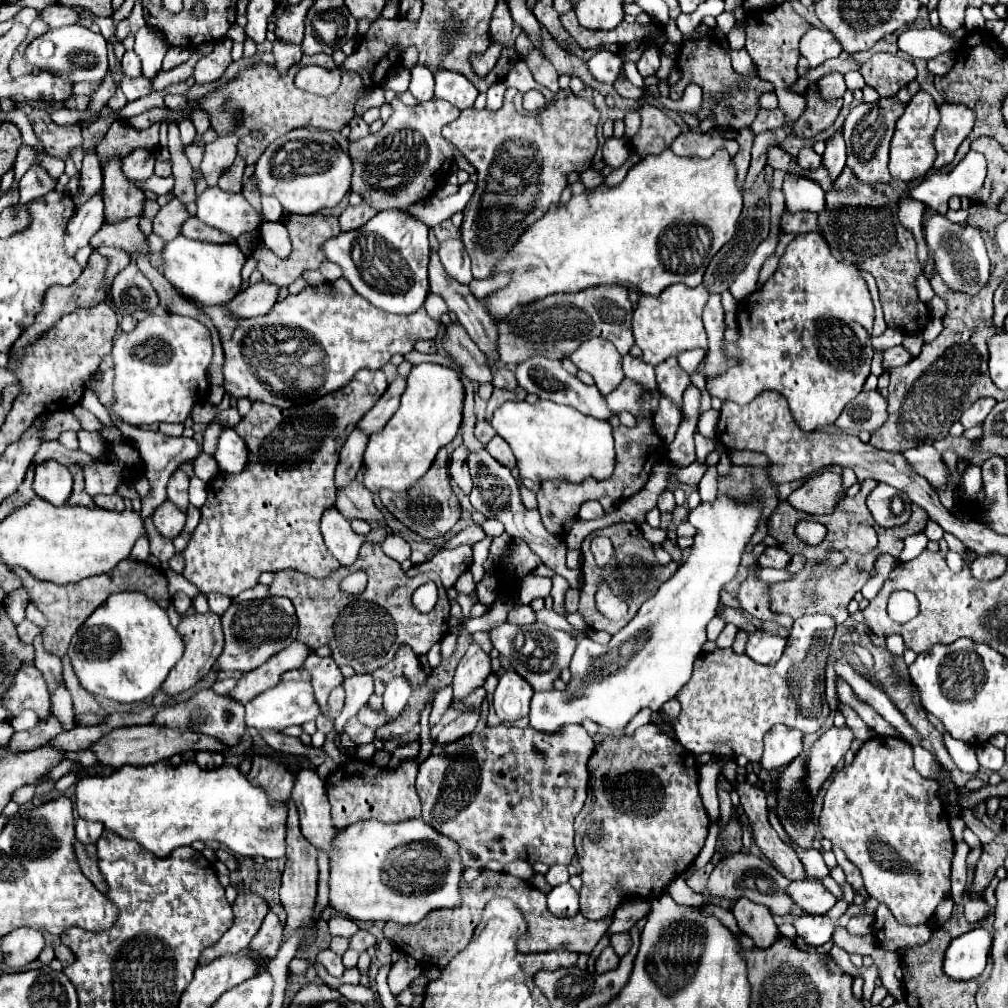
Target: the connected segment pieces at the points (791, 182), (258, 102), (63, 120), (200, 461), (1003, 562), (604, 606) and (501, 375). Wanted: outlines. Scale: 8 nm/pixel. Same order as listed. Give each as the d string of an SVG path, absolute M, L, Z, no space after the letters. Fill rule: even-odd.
M787 175L781 191L785 195L785 209L789 213L797 211L821 213L825 207L825 191L815 181L809 181L805 177Z
M313 55L313 57L303 57L301 63L293 65L289 69L287 75L279 75L275 67L267 67L265 63L259 63L255 67L249 67L247 71L243 71L237 79L229 81L227 85L219 87L217 91L193 101L193 107L203 107L207 109L209 117L211 117L211 127L219 133L231 133L235 131L239 135L239 155L247 159L247 163L255 163L261 153L281 135L285 135L291 129L297 127L309 127L309 129L323 129L323 131L341 131L353 117L353 107L357 103L357 99L361 95L365 95L365 87L363 81L357 73L341 69L341 85L337 89L335 95L329 97L321 97L321 95L313 95L309 91L297 89L293 79L297 75L297 71L303 65L319 65L325 69L341 69L331 55ZM237 109L243 109L243 123L235 125L235 113ZM251 131L263 131L265 137L263 141L255 141L251 139Z
M59 109L51 113L51 121L57 125L71 125L75 123L83 113L81 111L69 111L69 109Z
M201 453L201 455L193 461L193 465L195 465L195 475L197 475L199 479L203 479L205 483L209 483L211 477L217 477L217 475L219 475L217 461L215 461L213 457L205 455L205 453Z
M1003 555L977 557L977 561L969 569L971 569L971 575L975 579L991 581L991 579L997 579L997 577L1001 577L1005 573L1005 569L1007 569L1007 557L1003 557Z
M599 587L599 591L597 591L597 609L605 615L605 617L609 617L609 619L621 619L621 617L625 617L627 615L627 603L623 603L621 599L617 599L611 591L609 591L609 587Z
M497 367L493 373L493 385L499 389L517 389L517 379L515 373L509 371L507 367Z

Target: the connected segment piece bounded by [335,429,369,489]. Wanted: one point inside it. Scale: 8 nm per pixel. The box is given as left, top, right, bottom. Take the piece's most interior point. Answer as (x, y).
(351, 457)

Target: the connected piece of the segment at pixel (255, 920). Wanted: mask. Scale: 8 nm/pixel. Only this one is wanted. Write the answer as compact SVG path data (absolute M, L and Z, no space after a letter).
M241 893L237 895L233 903L233 925L231 929L209 949L201 953L199 965L207 965L215 961L221 955L235 955L239 951L245 951L253 939L253 935L259 931L265 915L269 911L269 905L263 897L253 893Z

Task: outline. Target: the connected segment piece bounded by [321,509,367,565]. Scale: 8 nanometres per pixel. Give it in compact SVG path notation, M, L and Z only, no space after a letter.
M337 509L325 511L325 515L321 519L321 533L323 533L329 553L341 565L353 565L363 541L367 541L367 535L353 533L349 521Z

